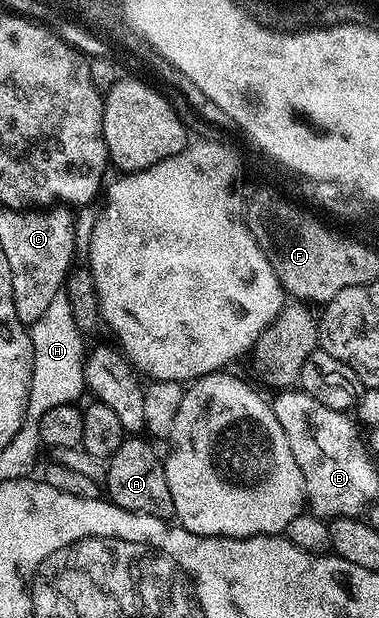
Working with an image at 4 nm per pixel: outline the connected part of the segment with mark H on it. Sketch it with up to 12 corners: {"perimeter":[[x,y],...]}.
{"perimeter":[[66,292],[29,330],[30,398],[73,404],[86,391],[83,332]]}

